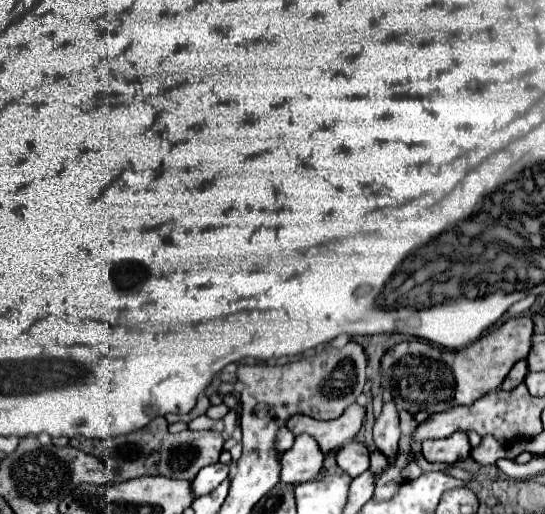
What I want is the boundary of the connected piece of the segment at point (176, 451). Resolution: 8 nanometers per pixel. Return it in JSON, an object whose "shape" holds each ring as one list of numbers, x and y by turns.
{"shape":[[156,417,150,421,144,429,118,435,110,443,100,441,100,439,84,439,84,437,74,437,70,439,72,447,78,447,80,451,88,455,96,455,112,473,116,473,118,481,134,479,134,477,144,477,144,475,162,475,170,479,188,479,192,481,196,473,212,463,218,463,218,457,222,453,224,437,218,431,182,431,172,435,168,431,168,423,164,417]]}

